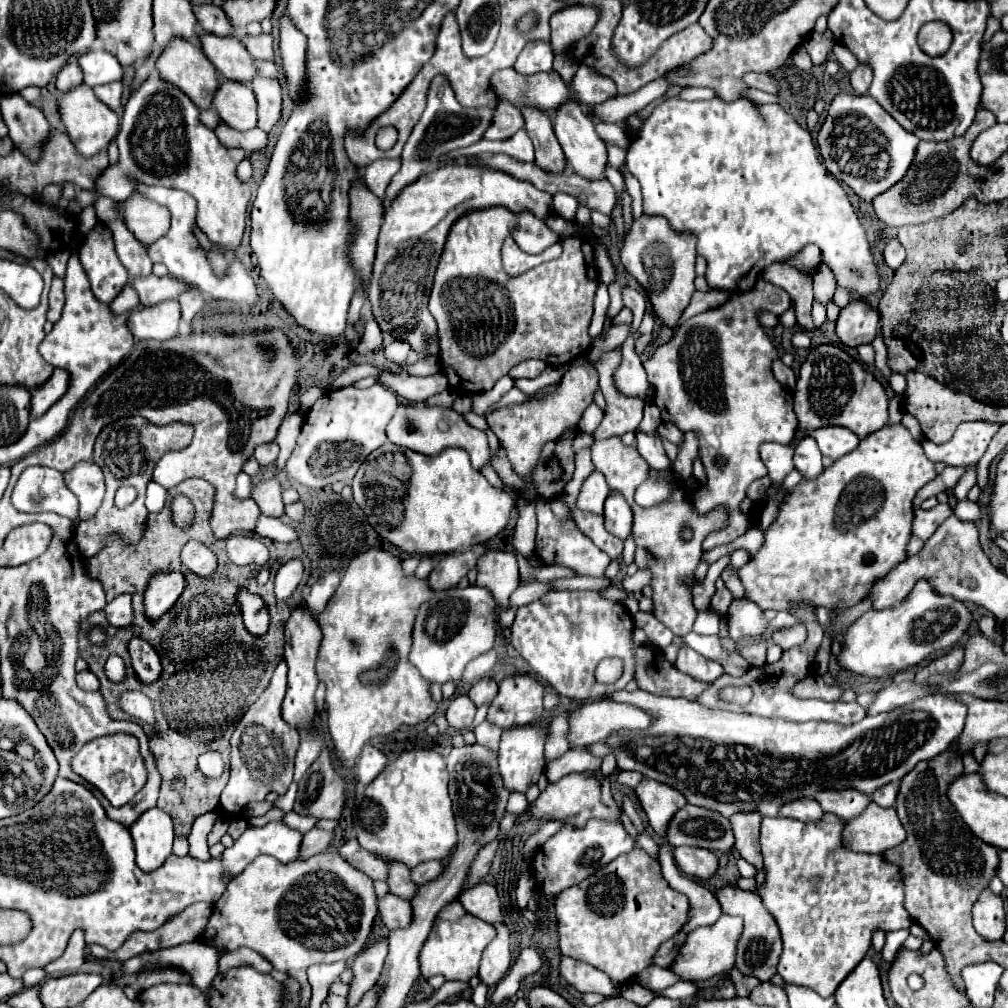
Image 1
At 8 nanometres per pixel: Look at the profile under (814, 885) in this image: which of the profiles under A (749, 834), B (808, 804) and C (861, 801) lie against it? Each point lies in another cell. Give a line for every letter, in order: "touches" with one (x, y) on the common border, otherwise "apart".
A: touches (760, 843)
B: touches (802, 821)
C: touches (836, 815)

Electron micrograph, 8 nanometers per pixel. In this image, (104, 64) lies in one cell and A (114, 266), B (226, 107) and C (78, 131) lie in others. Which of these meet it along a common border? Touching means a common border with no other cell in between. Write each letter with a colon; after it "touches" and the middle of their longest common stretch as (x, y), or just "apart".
A: apart
B: apart
C: touches (87, 85)

